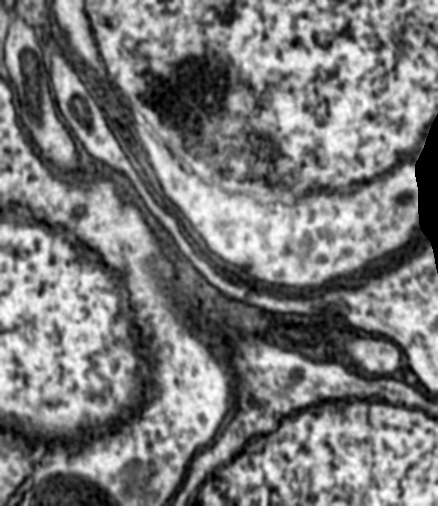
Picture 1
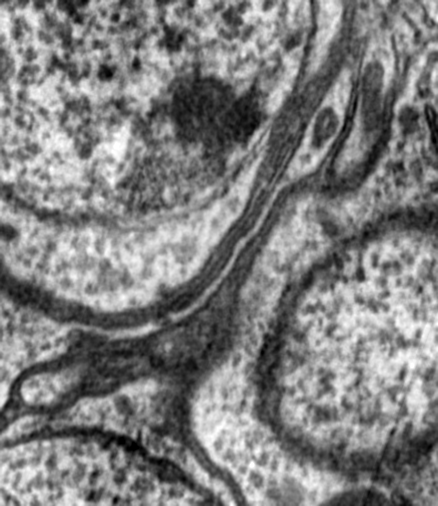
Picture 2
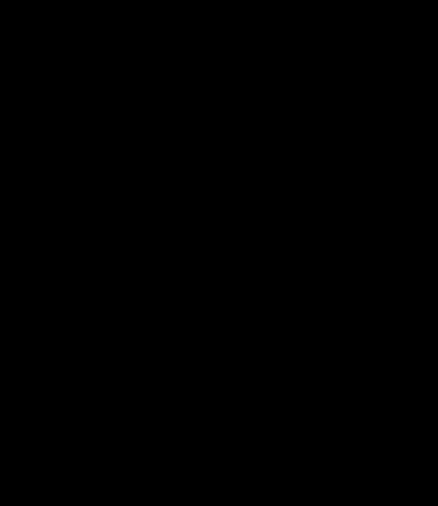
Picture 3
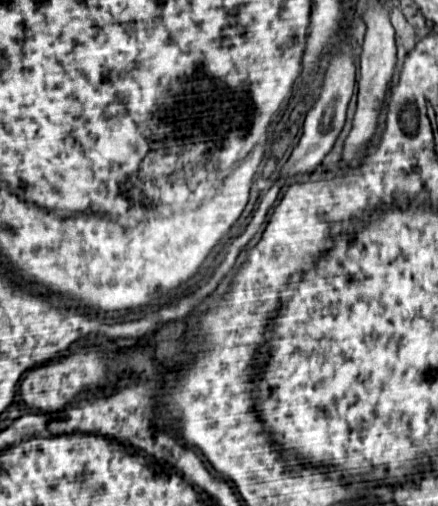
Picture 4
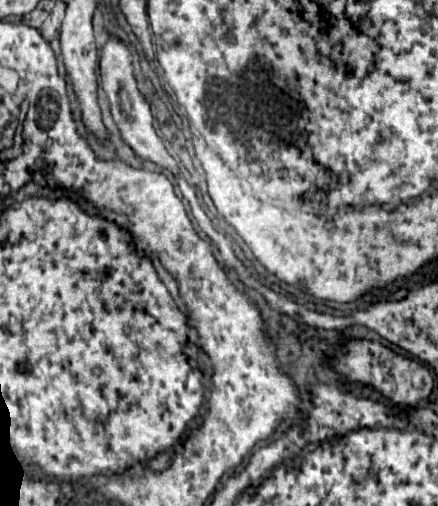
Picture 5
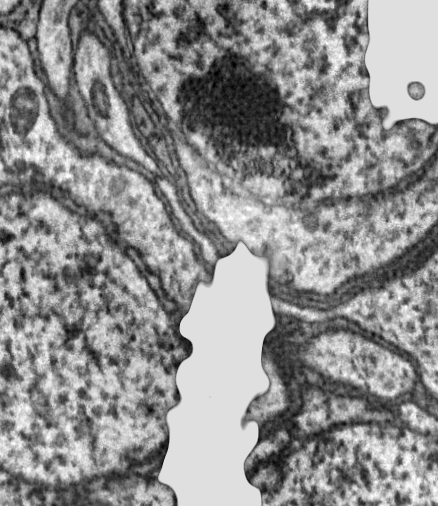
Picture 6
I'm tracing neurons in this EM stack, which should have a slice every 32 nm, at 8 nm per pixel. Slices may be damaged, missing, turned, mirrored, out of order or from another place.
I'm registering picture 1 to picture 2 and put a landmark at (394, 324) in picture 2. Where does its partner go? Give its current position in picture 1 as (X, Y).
(21, 310)

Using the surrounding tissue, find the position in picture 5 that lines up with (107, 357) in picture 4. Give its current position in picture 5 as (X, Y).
(348, 351)

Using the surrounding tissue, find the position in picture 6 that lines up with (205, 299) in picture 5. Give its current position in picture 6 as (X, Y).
(186, 298)

